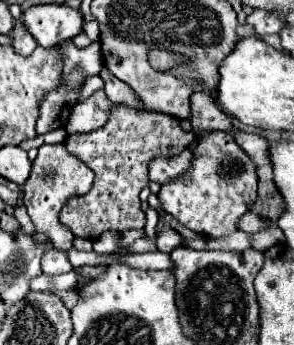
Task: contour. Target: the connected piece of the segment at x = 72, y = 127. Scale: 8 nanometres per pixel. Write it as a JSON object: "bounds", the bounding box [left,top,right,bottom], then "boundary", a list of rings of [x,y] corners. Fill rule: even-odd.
{"bounds":[66,92,112,134],"boundary":[[[96,92],[84,104],[76,104],[70,112],[70,120],[66,122],[66,132],[78,134],[100,128],[108,120],[110,104],[112,102],[106,98],[104,92]]]}

